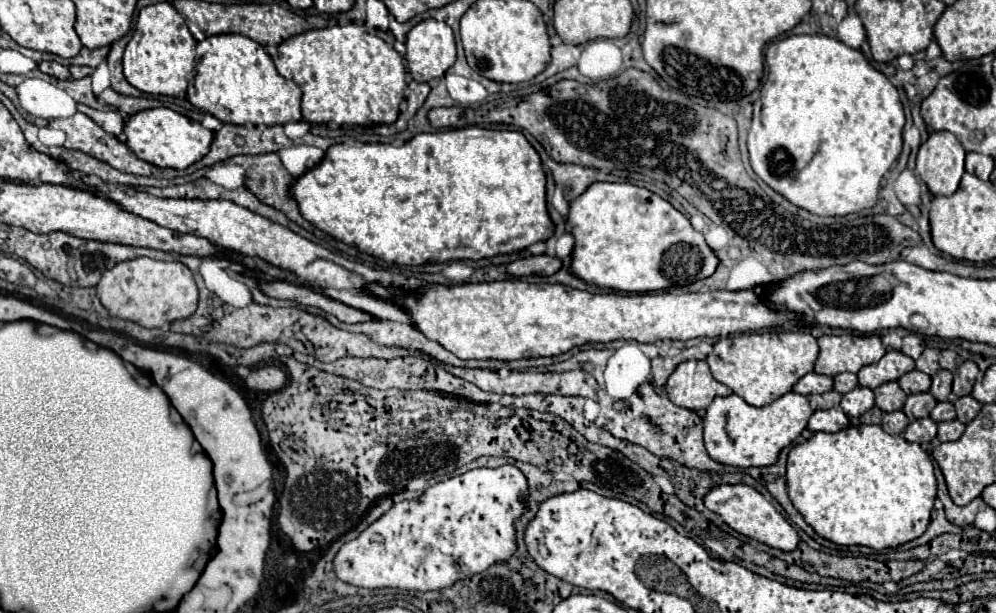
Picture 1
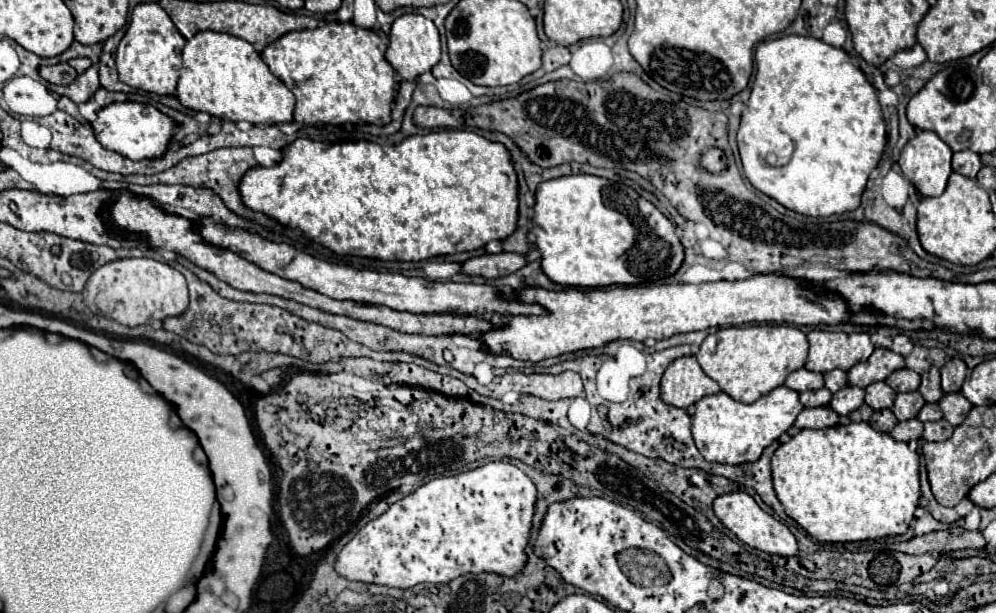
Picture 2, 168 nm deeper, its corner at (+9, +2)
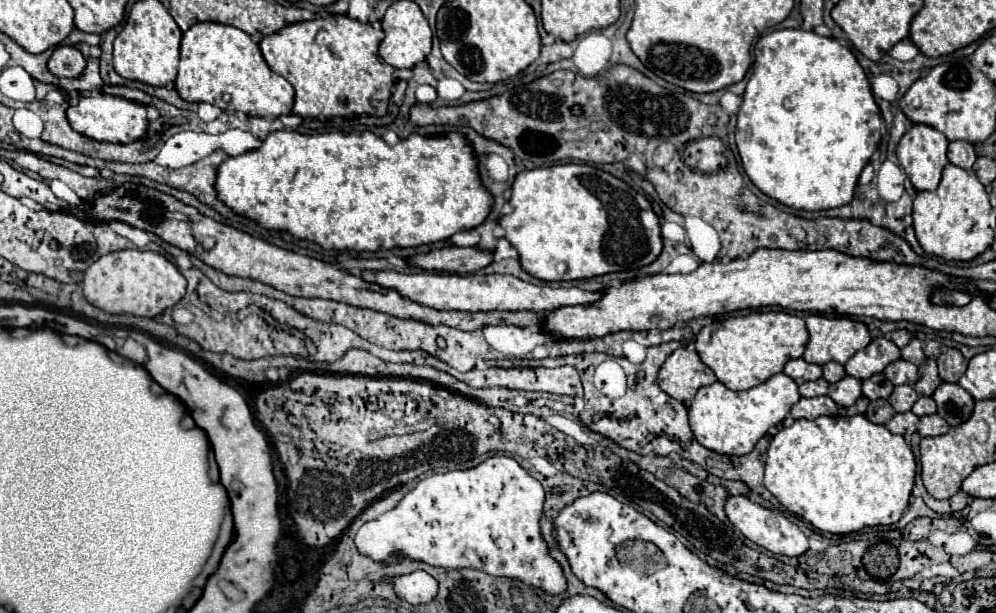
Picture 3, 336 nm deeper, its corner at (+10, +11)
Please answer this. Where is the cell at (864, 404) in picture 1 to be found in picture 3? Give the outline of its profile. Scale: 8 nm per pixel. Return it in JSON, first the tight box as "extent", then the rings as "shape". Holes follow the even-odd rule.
{"extent":[828,376,862,408],"shape":[[[844,376],[842,380],[830,384],[830,392],[828,392],[828,396],[842,408],[852,406],[860,394],[862,394],[862,382],[852,376]]]}

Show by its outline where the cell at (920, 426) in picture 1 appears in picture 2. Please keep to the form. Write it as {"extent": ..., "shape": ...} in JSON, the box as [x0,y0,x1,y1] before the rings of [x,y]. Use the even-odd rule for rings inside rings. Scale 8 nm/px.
{"extent":[891,419,923,443],"shape":[[[919,419],[901,421],[901,423],[897,423],[897,425],[893,427],[893,431],[891,431],[891,437],[893,437],[895,441],[905,441],[905,443],[917,441],[917,439],[921,439],[921,435],[923,435],[923,423],[921,423]]]}

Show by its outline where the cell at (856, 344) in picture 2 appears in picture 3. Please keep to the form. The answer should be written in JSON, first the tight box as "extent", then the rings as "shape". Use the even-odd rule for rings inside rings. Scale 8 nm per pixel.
{"extent":[802,314,870,366],"shape":[[[808,314],[806,328],[810,332],[810,342],[802,358],[818,366],[832,360],[846,364],[858,350],[870,344],[868,328],[852,318]]]}

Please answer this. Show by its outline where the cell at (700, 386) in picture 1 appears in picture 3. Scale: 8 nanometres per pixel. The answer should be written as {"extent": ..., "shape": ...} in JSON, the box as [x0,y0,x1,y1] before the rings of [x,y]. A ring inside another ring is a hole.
{"extent":[658,346,716,404],"shape":[[[682,346],[676,352],[672,352],[668,360],[662,364],[658,376],[660,388],[668,396],[684,404],[690,404],[698,388],[708,386],[714,380],[716,380],[714,372],[700,360],[696,350],[688,346]]]}

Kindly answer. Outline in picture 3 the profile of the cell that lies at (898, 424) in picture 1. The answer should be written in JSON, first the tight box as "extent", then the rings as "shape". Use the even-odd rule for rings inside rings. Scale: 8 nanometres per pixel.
{"extent":[866,400,896,424],"shape":[[[874,400],[868,404],[868,410],[866,410],[866,418],[874,424],[886,424],[894,414],[896,412],[888,400]]]}

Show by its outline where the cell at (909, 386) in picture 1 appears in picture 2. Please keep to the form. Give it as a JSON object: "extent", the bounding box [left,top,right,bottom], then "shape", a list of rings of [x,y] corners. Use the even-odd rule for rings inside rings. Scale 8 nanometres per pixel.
{"extent":[885,367,921,393],"shape":[[[905,367],[905,369],[899,369],[899,371],[895,371],[895,373],[891,373],[891,375],[885,379],[885,383],[887,383],[895,393],[917,391],[919,381],[921,381],[919,373],[911,371],[911,369],[907,369],[907,367]]]}

